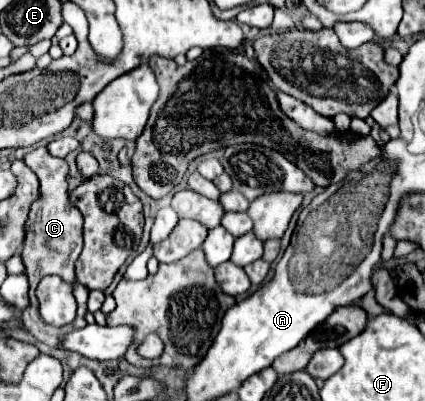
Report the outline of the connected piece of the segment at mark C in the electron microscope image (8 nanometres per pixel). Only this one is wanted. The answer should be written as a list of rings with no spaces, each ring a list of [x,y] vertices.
[[[45,146],[35,148],[33,152],[25,154],[25,164],[37,174],[39,178],[39,198],[33,202],[29,210],[29,218],[25,222],[25,244],[23,244],[23,264],[29,278],[29,306],[23,312],[23,324],[25,328],[39,340],[39,342],[55,342],[57,334],[63,334],[63,330],[73,330],[79,326],[85,326],[85,312],[87,312],[87,296],[89,290],[85,286],[75,286],[75,300],[77,300],[77,318],[71,322],[71,328],[53,328],[47,324],[39,314],[39,304],[35,298],[35,288],[43,276],[61,276],[65,282],[75,282],[73,266],[83,250],[83,216],[81,212],[71,204],[69,200],[69,164],[65,158],[51,156]]]

